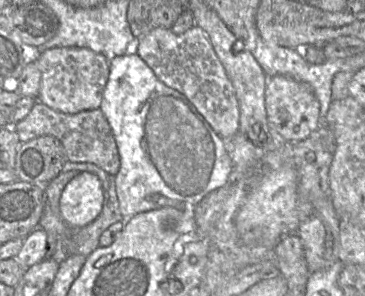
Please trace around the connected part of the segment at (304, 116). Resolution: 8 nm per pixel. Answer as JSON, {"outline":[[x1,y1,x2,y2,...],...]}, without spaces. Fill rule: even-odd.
{"outline":[[282,75,268,78,265,107,270,135,271,131,274,131,285,142,303,140,319,128,320,104,313,90,306,83]]}

